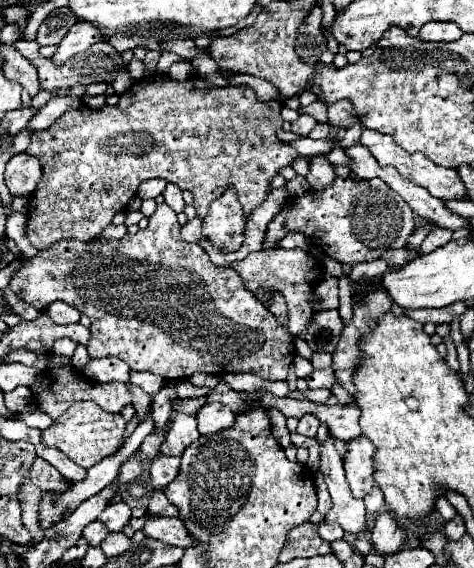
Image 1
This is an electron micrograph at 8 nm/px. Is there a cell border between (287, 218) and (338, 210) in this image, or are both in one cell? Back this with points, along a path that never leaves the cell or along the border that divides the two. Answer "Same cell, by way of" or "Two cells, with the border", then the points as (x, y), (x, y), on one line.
Same cell, by way of (337, 210)

